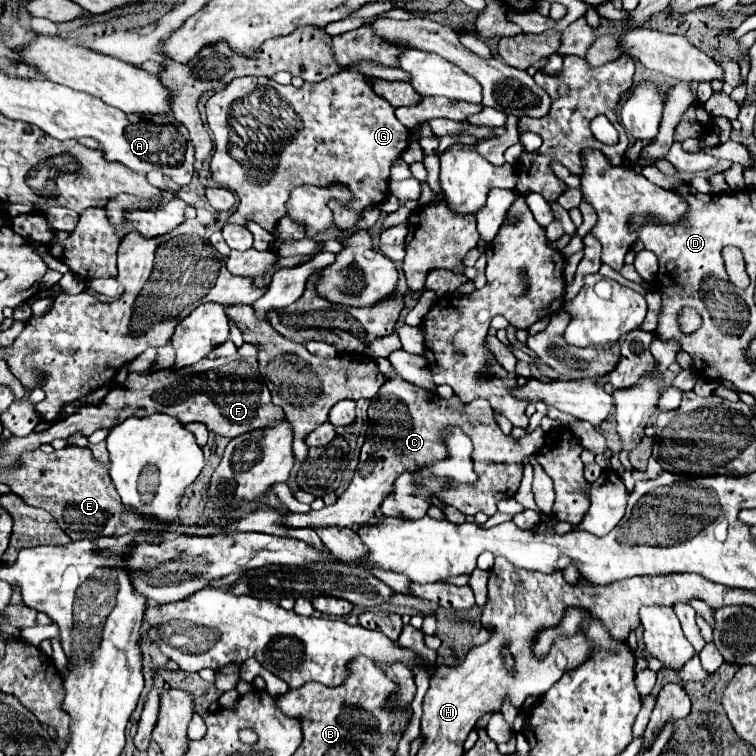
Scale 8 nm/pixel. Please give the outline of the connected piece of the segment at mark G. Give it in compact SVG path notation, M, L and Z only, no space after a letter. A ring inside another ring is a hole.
M351 70L337 72L321 82L305 82L301 88L295 88L293 84L281 86L265 76L243 76L235 78L227 88L213 94L207 100L207 124L215 142L209 170L211 180L233 190L233 194L239 198L237 210L229 222L245 224L247 220L253 220L265 230L271 230L273 224L285 216L285 202L291 188L301 184L327 186L329 182L339 180L353 190L357 200L351 204L351 208L343 208L335 200L329 200L329 208L333 210L333 218L339 228L353 228L361 220L367 206L381 204L385 200L389 194L391 164L401 158L411 142L411 130L397 120L395 108L385 100L377 98L377 102L381 104L375 106L375 92L371 86L365 80L359 82L359 72ZM255 86L271 86L279 98L287 98L287 106L291 106L291 110L295 110L295 114L301 118L299 126L295 126L295 130L291 130L283 142L267 142L277 148L267 152L267 156L275 162L269 170L259 166L255 170L247 170L245 164L227 154L227 142L231 142L231 114L227 114L227 110L231 110L231 102L235 102L239 94L251 94Z

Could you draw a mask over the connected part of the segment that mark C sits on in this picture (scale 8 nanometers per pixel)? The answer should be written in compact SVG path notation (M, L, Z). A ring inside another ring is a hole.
M385 382L379 390L381 410L369 410L369 428L365 436L365 444L361 448L359 466L349 488L337 498L335 504L325 506L323 510L311 510L307 514L289 514L287 526L353 526L371 520L381 506L383 496L391 490L395 478L405 470L419 470L433 462L435 458L443 458L443 440L439 438L439 430L443 426L459 426L465 434L471 434L473 440L473 462L475 470L479 470L479 482L475 486L457 486L449 490L441 490L439 498L451 506L455 506L463 514L475 516L477 512L485 512L493 516L497 512L499 496L503 494L511 498L519 488L519 470L523 470L523 454L519 444L505 436L493 420L493 408L487 400L473 400L471 404L461 402L457 396L445 400L429 390L423 390L411 382Z

